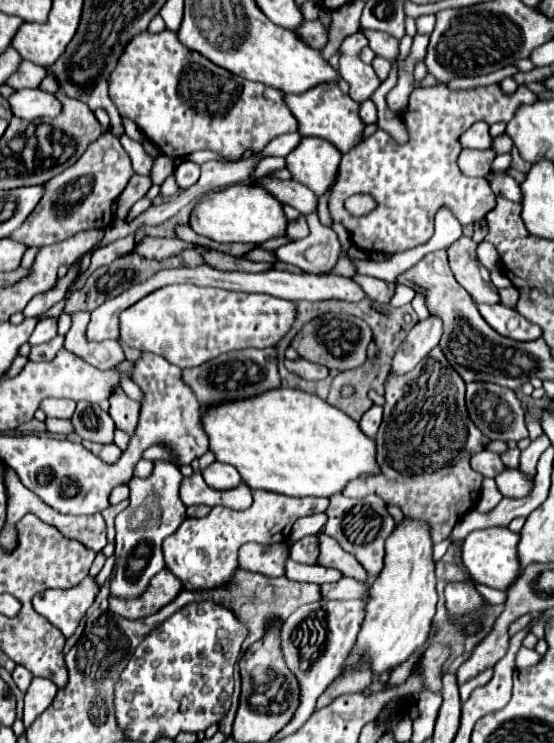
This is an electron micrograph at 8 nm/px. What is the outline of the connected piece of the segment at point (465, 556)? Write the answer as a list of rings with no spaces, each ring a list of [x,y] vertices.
[[[494,526],[484,530],[474,530],[466,536],[462,546],[462,562],[468,568],[468,572],[474,576],[476,582],[486,584],[496,590],[506,590],[518,576],[520,564],[518,564],[518,540],[520,536],[510,532],[508,528]]]

